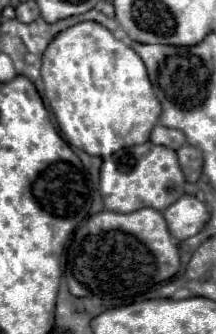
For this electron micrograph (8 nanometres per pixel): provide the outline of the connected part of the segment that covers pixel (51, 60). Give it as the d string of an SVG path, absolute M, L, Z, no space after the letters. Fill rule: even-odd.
M81 21L73 27L59 31L53 37L43 53L41 77L45 83L49 107L55 113L57 125L65 141L77 149L83 149L89 155L109 157L123 147L147 143L151 129L159 123L161 105L153 93L153 85L147 77L147 69L141 57L129 45L119 41L107 27L95 21Z

